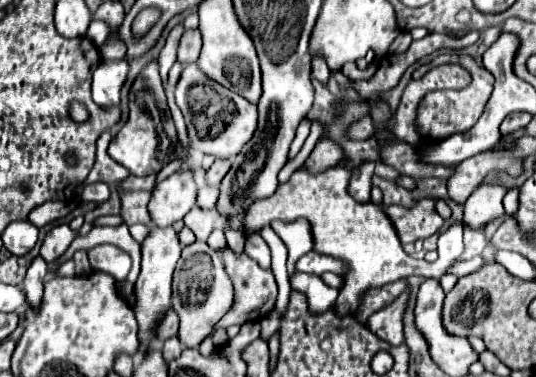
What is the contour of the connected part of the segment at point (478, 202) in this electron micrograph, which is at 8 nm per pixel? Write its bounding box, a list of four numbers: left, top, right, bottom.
[464,184,506,228]

